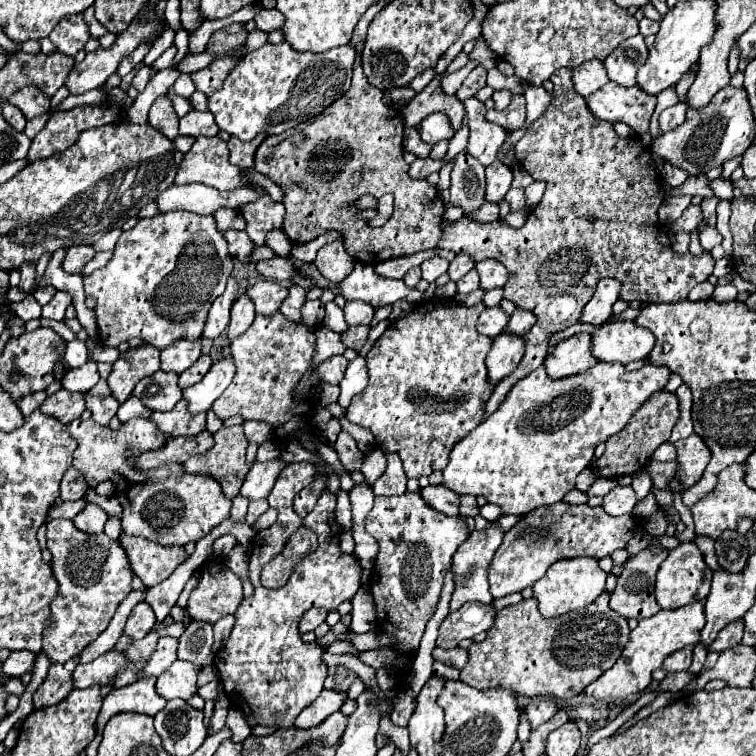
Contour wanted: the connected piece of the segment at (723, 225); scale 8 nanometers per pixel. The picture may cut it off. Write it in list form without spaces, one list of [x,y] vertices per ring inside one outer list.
[[[721,200],[717,204],[717,230],[723,236],[723,248],[731,256],[731,230],[729,230],[729,202]]]

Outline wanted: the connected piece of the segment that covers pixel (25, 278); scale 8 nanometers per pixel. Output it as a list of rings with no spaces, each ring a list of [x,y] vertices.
[[[23,262],[23,268],[19,268],[19,274],[21,274],[21,284],[19,284],[19,288],[27,292],[27,290],[33,286],[33,282],[35,282],[35,264]]]

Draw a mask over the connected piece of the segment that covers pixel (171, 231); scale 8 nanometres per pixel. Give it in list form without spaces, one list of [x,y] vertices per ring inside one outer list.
[[[167,212],[153,218],[139,220],[131,230],[121,232],[113,258],[97,272],[89,274],[85,282],[85,294],[97,298],[95,314],[99,326],[99,340],[107,346],[117,348],[129,338],[141,338],[143,342],[165,348],[179,338],[197,340],[201,338],[207,312],[213,300],[225,290],[227,278],[233,270],[233,258],[227,252],[227,242],[215,228],[211,216],[199,216],[193,212]]]

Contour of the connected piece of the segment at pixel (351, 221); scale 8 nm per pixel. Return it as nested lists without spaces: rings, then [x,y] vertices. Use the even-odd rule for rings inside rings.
[[[363,42],[355,44],[355,52],[357,58],[353,64],[351,90],[347,90],[345,96],[341,96],[331,106],[327,106],[319,116],[283,134],[269,136],[257,148],[253,168],[263,176],[267,176],[277,186],[293,188],[293,190],[283,190],[285,194],[283,206],[287,210],[283,220],[283,232],[293,244],[307,244],[321,234],[339,232],[345,250],[349,252],[351,258],[355,258],[361,264],[375,266],[393,256],[407,256],[421,250],[437,248],[437,242],[441,240],[441,222],[443,222],[441,216],[445,212],[445,204],[441,192],[429,186],[427,180],[411,180],[411,176],[407,174],[409,164],[403,160],[403,130],[405,130],[403,114],[395,106],[383,104],[383,90],[371,86],[363,76],[363,66],[361,66]],[[387,192],[395,196],[395,210],[385,226],[373,228],[369,226],[367,220],[361,220],[359,216],[361,210],[355,208],[355,202],[365,194],[371,194],[373,198],[381,198]]]

